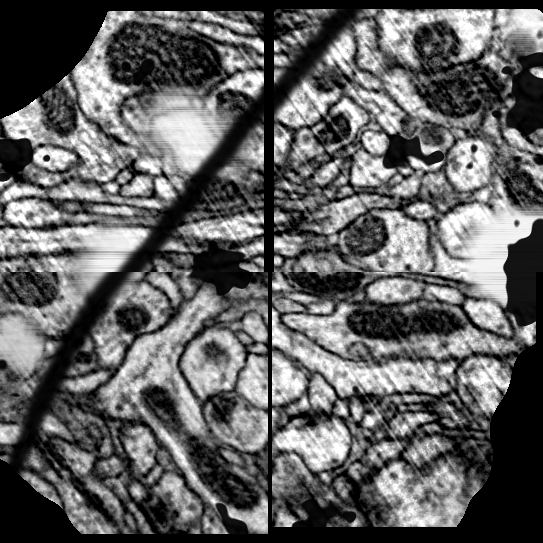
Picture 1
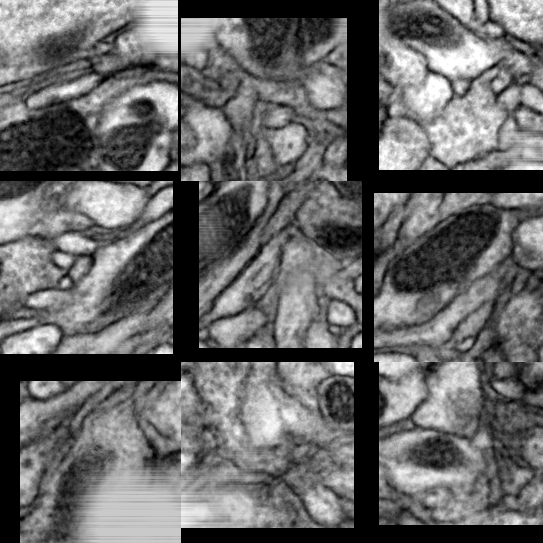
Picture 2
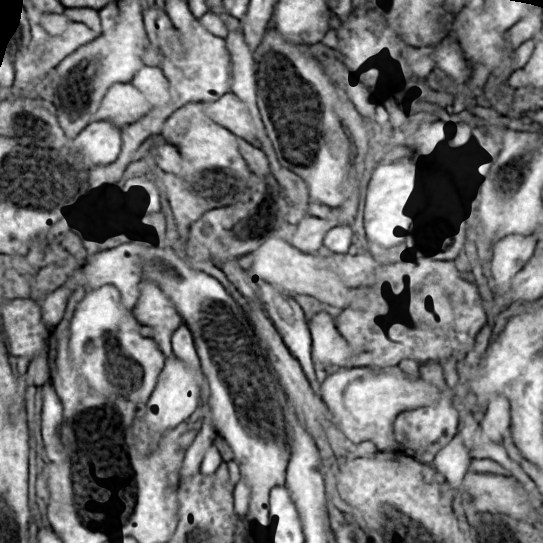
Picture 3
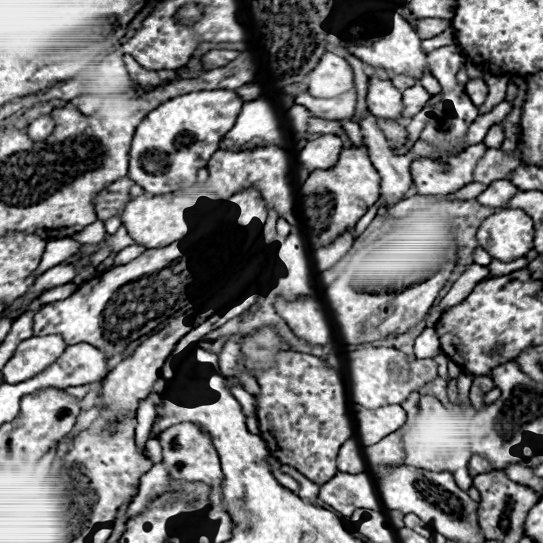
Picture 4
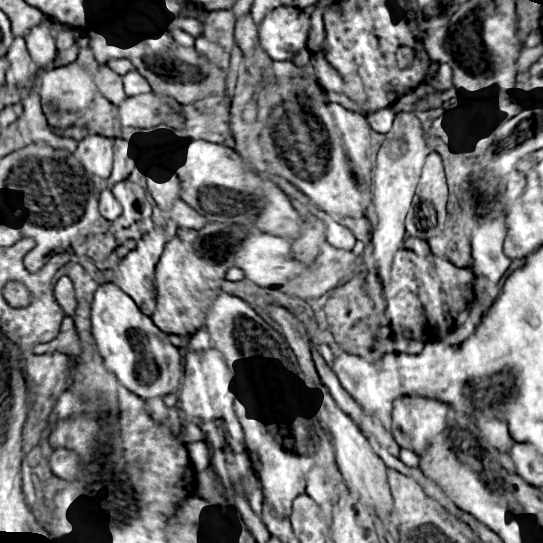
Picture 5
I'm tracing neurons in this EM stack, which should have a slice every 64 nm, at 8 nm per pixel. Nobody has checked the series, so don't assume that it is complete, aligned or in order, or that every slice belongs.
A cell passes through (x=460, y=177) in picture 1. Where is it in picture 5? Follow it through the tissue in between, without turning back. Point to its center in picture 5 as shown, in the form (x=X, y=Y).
(x=147, y=109)

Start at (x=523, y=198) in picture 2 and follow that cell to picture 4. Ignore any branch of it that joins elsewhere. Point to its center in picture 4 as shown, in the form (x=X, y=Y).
(x=540, y=204)

